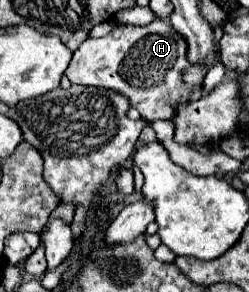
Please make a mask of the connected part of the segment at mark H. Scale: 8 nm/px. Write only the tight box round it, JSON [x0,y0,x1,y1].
[65,20,205,122]

